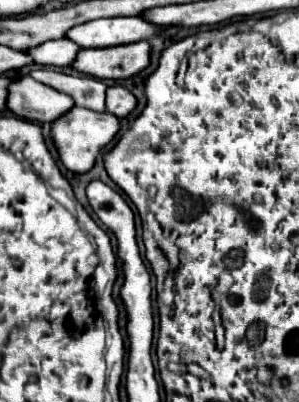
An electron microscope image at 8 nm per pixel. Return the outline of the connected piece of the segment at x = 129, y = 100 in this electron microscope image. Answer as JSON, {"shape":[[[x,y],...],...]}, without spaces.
{"shape":[[[112,86],[106,90],[106,108],[118,118],[126,118],[136,108],[136,104],[136,96],[124,86]]]}

